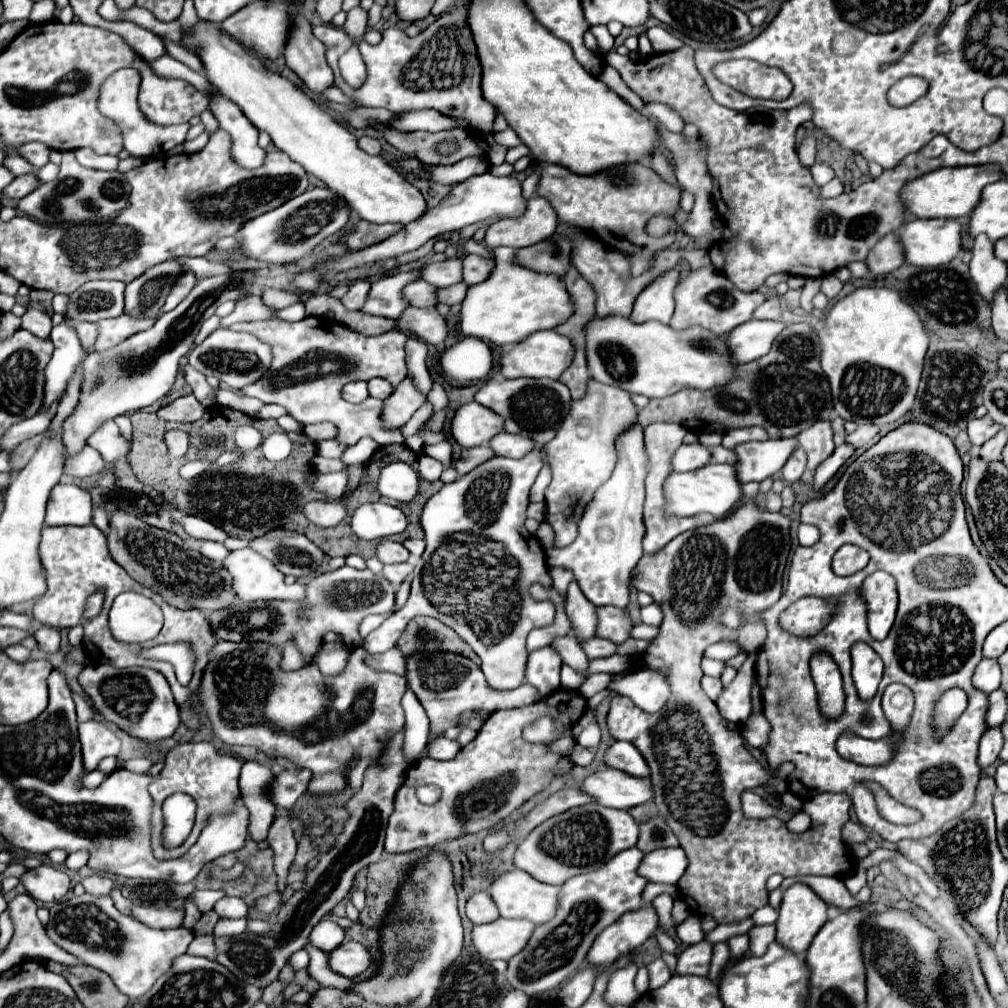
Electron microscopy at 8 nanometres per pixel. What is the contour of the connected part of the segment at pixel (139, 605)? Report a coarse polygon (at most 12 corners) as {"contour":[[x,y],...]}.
{"contour":[[139,593],[113,601],[117,641],[143,643],[163,626],[161,609]]}

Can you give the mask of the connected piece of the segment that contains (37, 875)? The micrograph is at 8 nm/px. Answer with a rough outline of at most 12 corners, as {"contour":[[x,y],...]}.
{"contour":[[51,865],[29,869],[21,883],[33,899],[57,903],[69,875]]}

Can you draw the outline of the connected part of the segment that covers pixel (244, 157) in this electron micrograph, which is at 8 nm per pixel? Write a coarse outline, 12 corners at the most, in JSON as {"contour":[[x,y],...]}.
{"contour":[[221,95],[209,109],[231,135],[235,163],[261,167],[259,129]]}

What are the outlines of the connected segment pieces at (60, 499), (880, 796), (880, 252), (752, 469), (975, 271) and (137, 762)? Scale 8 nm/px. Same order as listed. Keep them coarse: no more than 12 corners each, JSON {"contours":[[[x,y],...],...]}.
{"contours":[[[55,485],[45,525],[89,525],[91,495]],[[868,782],[877,808],[884,819],[909,825],[921,819],[887,793],[879,784]],[[891,233],[879,239],[865,263],[871,275],[903,265],[903,251]],[[795,439],[737,445],[739,483],[779,473]],[[979,235],[969,263],[979,297],[993,299],[1007,281],[1007,265],[993,241]],[[139,757],[127,759],[123,767],[135,773],[151,769],[153,761]]]}

